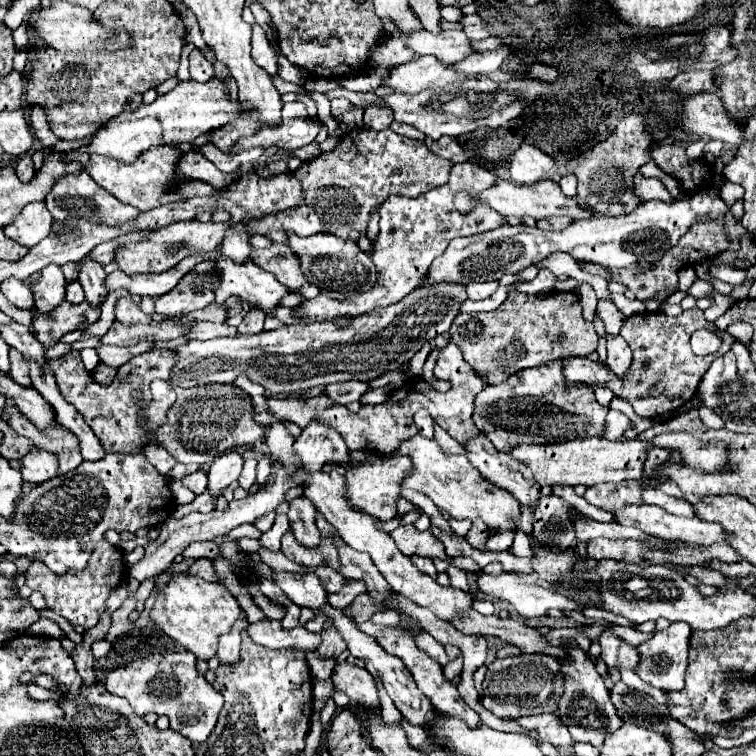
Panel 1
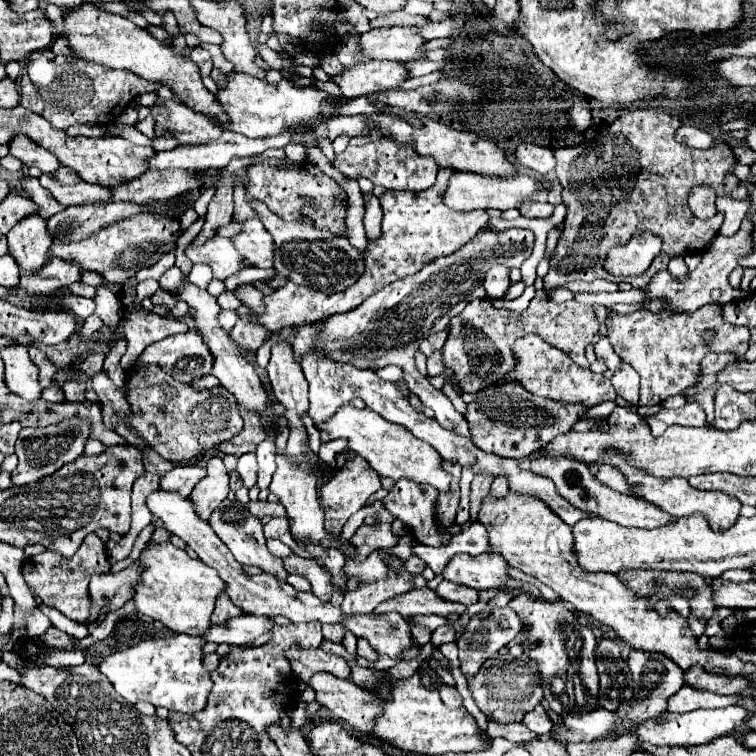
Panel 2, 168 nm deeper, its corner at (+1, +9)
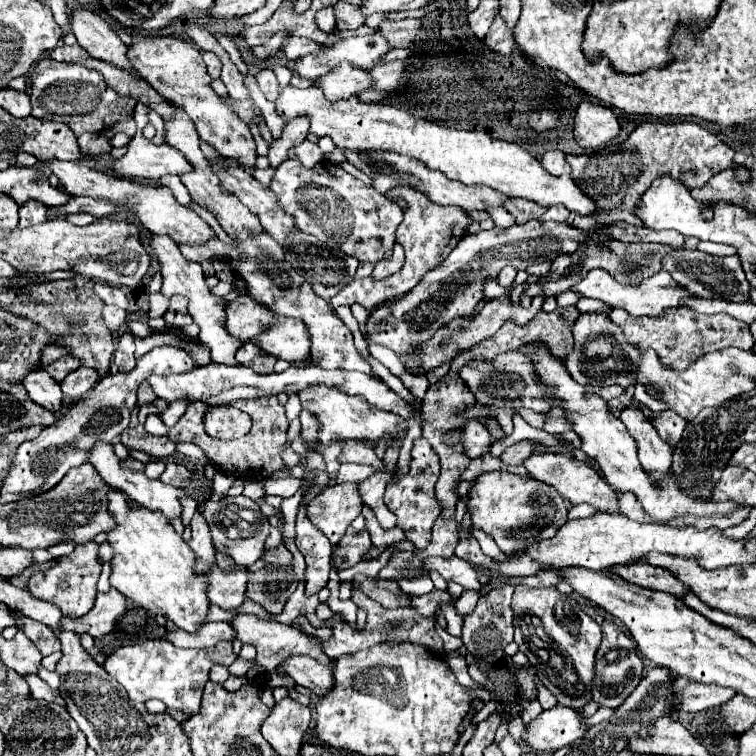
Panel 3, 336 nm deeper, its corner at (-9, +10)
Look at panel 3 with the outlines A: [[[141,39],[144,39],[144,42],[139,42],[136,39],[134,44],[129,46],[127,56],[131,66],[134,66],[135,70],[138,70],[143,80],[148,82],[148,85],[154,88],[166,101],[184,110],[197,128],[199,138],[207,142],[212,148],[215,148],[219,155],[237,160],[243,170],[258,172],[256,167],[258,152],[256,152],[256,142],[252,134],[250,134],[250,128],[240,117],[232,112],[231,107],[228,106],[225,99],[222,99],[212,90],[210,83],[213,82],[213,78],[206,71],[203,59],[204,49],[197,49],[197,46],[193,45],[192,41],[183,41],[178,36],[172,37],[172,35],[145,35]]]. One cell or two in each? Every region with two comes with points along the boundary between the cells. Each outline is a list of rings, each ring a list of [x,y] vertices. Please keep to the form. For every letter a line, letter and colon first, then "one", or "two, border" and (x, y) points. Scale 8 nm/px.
A: one

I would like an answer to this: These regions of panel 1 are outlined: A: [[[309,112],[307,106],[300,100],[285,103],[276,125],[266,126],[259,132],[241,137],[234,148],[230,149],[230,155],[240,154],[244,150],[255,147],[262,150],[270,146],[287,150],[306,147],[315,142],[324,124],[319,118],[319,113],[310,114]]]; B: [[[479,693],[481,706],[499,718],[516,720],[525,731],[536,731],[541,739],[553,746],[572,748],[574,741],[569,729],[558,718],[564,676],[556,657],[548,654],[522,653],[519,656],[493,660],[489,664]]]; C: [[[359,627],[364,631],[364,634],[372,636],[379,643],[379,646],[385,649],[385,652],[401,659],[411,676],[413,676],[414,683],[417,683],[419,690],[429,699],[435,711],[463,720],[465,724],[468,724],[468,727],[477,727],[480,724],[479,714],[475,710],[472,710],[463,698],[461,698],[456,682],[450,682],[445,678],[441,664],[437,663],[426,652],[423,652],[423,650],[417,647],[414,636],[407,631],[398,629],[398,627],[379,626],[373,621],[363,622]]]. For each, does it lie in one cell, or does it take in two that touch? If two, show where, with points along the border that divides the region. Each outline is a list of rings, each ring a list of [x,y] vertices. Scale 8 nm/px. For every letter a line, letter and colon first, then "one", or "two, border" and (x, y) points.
A: one
B: two, border (557, 715), (552, 712), (544, 712), (515, 719)
C: one

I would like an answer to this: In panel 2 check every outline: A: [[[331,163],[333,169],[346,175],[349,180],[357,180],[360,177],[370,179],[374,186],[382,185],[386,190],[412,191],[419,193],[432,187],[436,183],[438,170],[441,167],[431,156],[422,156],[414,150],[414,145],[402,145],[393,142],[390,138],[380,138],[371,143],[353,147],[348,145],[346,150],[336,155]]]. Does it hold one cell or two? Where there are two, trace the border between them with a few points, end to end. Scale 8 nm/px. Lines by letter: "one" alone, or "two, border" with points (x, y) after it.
A: one

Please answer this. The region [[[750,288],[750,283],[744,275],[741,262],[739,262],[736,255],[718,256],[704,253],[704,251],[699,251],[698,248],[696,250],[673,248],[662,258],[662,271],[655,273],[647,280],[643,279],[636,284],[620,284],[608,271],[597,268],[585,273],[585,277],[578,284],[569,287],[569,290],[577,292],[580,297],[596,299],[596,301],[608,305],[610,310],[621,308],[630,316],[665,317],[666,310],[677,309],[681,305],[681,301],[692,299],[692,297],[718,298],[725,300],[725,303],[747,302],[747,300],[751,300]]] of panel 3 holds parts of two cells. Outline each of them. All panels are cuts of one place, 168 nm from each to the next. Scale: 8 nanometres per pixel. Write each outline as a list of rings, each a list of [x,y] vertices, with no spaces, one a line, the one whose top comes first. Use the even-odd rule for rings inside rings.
[[[673,248],[662,258],[662,270],[668,272],[678,286],[685,287],[693,297],[718,298],[725,303],[747,302],[750,299],[750,283],[744,275],[736,255],[718,256],[704,251]]]
[[[597,268],[585,273],[585,277],[578,284],[569,287],[569,290],[577,292],[580,297],[596,299],[596,301],[608,305],[610,310],[621,308],[630,316],[635,317],[665,317],[666,310],[677,309],[681,305],[681,301],[693,297],[685,287],[678,286],[672,276],[664,270],[636,284],[620,284],[608,271]]]

